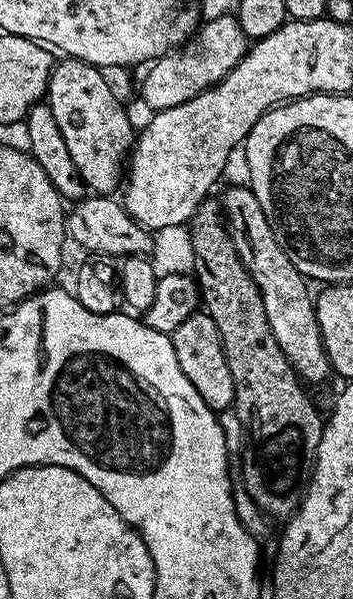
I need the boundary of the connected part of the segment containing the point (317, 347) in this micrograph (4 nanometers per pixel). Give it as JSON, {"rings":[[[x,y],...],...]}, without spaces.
{"rings":[[[248,186],[230,188],[220,196],[220,203],[236,250],[264,298],[264,314],[268,314],[272,338],[280,342],[280,350],[284,350],[288,362],[307,385],[328,379],[332,369],[320,334],[316,300],[312,292],[310,296],[311,285],[296,270],[292,258],[276,238],[268,218],[264,218],[264,210],[260,210],[260,202],[256,202],[256,194]]]}

